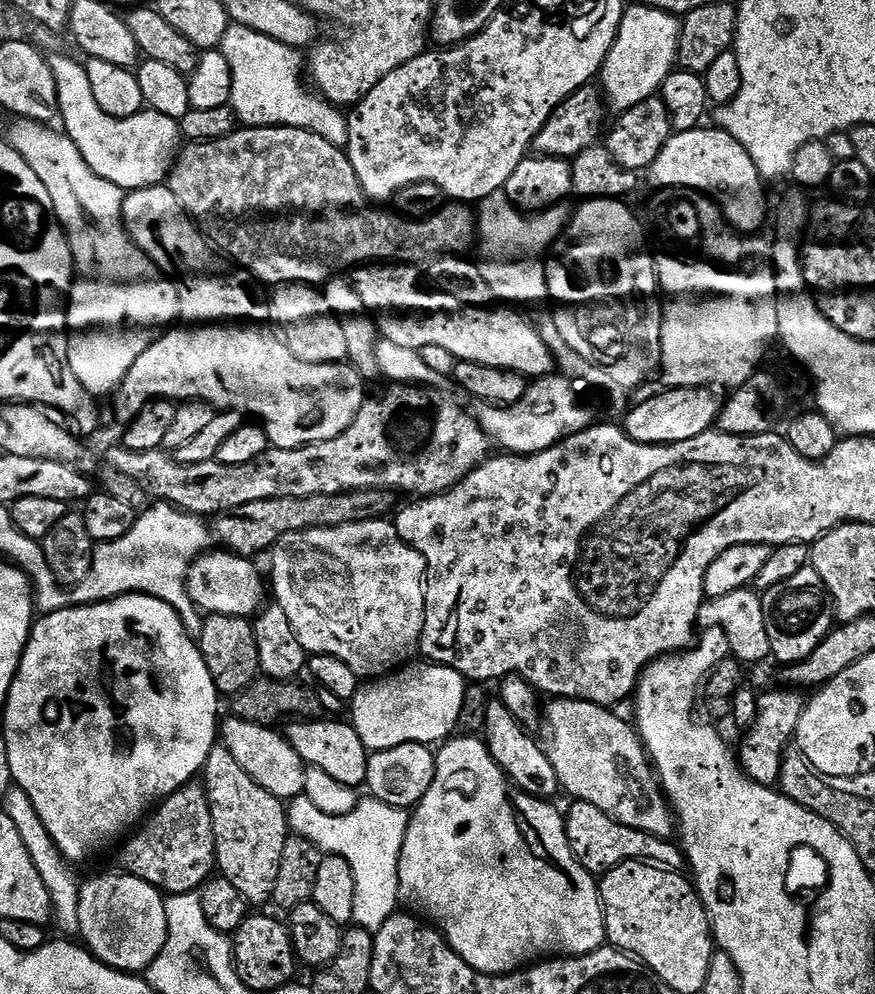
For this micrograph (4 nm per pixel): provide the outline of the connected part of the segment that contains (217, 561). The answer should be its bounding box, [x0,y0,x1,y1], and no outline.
[188,550,266,618]

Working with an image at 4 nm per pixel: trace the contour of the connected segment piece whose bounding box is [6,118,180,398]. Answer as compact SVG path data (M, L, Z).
M20 118L15 123L6 133L7 139L13 150L22 154L30 170L42 178L52 199L52 210L68 236L79 276L66 308L68 328L72 331L68 338L68 368L74 370L74 378L82 382L89 394L103 398L107 392L112 394L119 389L130 366L152 343L153 333L140 328L163 329L179 317L178 290L125 230L125 189L98 178L86 166L78 146L63 131L55 132L52 126L39 120Z

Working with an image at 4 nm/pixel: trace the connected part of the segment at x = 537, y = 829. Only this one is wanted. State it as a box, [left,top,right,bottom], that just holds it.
[398,735,608,976]

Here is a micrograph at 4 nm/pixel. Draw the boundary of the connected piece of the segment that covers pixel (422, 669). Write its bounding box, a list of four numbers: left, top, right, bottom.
[350,663,466,753]

